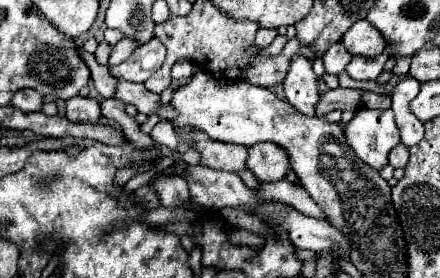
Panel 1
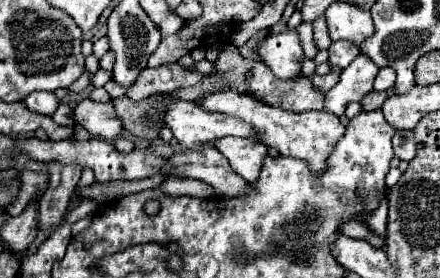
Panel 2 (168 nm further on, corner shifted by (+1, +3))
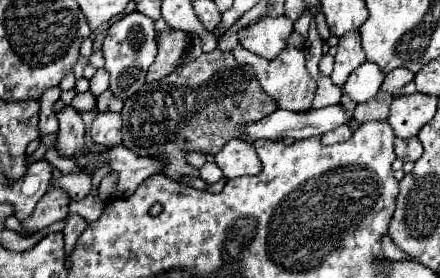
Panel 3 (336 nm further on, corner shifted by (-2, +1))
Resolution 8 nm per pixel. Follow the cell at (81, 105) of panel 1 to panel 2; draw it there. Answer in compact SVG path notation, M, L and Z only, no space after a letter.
M84 99L76 105L74 119L92 137L114 139L122 133L122 121L118 119L112 103L96 103L96 101Z

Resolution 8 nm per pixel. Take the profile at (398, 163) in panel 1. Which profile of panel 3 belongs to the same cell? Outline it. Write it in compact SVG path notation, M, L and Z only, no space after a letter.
M417 137L395 139L395 153L403 161L417 161L423 155L423 147L421 147Z

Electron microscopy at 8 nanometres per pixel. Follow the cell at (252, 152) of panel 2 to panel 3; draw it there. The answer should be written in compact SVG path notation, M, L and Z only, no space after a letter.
M231 139L229 143L225 143L225 147L215 155L215 163L223 169L227 179L257 175L261 171L261 161L253 143L243 139Z

